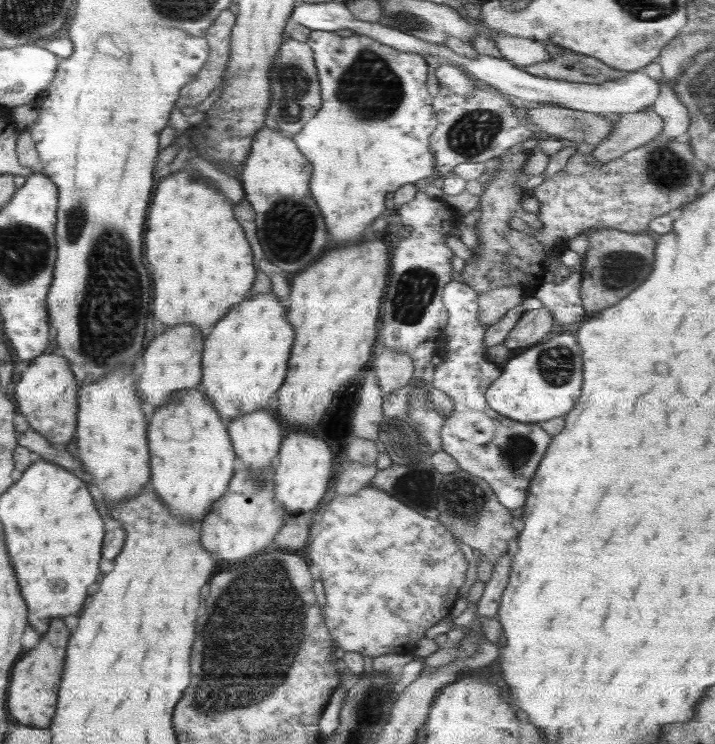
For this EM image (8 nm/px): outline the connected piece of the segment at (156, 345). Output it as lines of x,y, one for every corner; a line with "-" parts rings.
192,324
164,330
158,334
158,338
154,337
151,340
142,356
142,364
145,367
142,368
142,374
136,377
136,392
145,403
148,414
164,406
180,390
199,387
202,378
203,348
204,338

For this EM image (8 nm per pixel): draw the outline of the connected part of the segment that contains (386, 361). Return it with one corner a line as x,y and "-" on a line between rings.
383,349
371,365
376,371
380,390
386,395
406,386
414,372
412,357
394,349

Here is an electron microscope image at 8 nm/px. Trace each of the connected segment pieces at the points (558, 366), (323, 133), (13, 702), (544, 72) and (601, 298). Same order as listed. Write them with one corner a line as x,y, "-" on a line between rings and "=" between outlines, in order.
563,328
560,335
532,345
504,362
501,374
485,392
488,406
509,419
525,423
540,423
565,415
574,408
582,390
582,362
582,347
=
312,30
306,43
314,53
322,104
304,128
291,138
312,164
310,194
326,222
330,244
356,244
364,240
364,232
368,232
366,228
372,220
386,210
387,193
426,180
435,169
429,138
438,118
432,106
433,96
426,87
428,64
421,54
390,48
364,34
341,37
336,31
=
64,619
49,624
48,632
39,638
38,645
28,650
26,656
13,666
7,692
7,714
11,724
49,728
58,702
57,693
62,679
62,669
69,642
68,629
=
552,41
545,42
545,46
551,56
548,61
537,62
532,66
522,66
534,76
582,84
604,84
628,74
594,57
590,58
590,55
560,47
=
602,228
586,233
588,249
581,270
580,298
584,310
590,315
614,306
628,297
648,278
654,266
656,240
650,235
632,234
618,229

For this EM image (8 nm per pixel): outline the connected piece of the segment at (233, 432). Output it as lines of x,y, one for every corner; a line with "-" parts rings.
256,410
226,422
233,449
245,468
268,470
275,461
282,444
285,427
276,412

